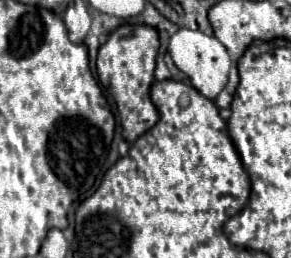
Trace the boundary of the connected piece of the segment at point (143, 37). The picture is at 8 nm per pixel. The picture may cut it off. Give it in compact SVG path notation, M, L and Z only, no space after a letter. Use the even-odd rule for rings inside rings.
M121 25L99 47L97 75L99 75L101 85L111 93L111 97L117 103L117 111L121 115L123 139L129 145L133 145L137 141L137 137L141 137L145 131L149 131L159 119L157 109L149 97L157 51L159 51L159 35L149 25Z

